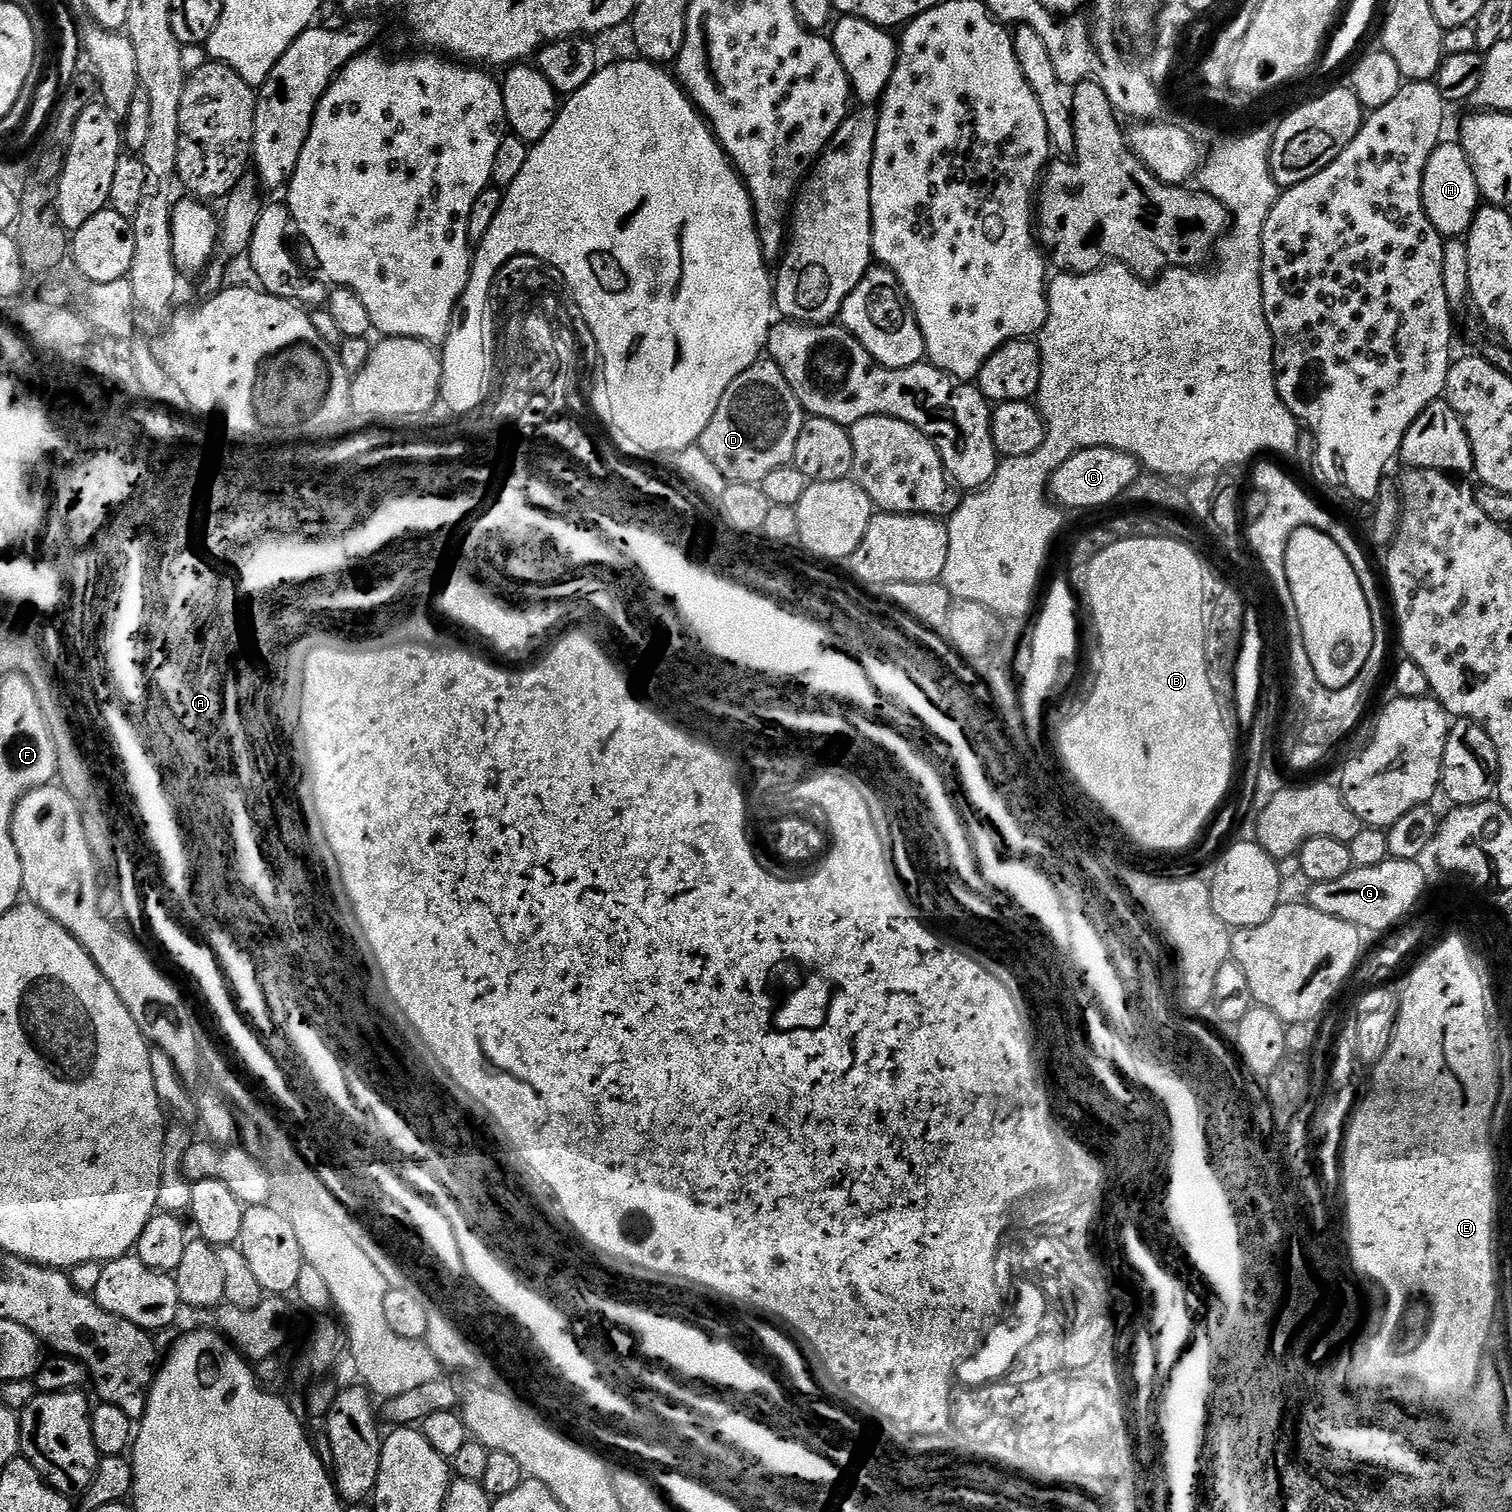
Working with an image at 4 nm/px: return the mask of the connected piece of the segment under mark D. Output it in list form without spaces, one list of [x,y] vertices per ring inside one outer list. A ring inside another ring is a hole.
[[[761,358],[748,367],[722,394],[710,426],[701,434],[698,447],[706,450],[706,458],[722,470],[733,484],[759,484],[766,474],[792,464],[794,446],[806,419],[804,407],[798,402],[786,374],[770,358]]]

